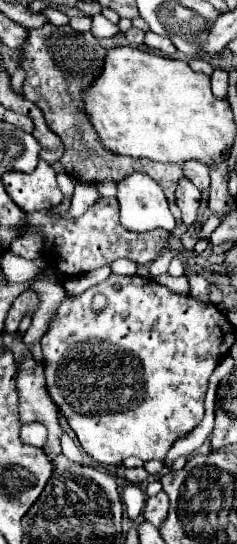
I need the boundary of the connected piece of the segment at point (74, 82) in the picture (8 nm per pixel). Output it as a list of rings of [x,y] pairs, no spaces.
[[[44,24],[40,30],[30,30],[20,56],[20,68],[26,72],[24,78],[24,96],[34,102],[46,118],[46,124],[52,132],[56,132],[64,142],[64,156],[60,158],[60,166],[82,182],[100,182],[100,180],[122,180],[124,176],[132,174],[134,170],[146,172],[152,176],[164,190],[166,198],[174,200],[176,182],[182,176],[178,164],[156,164],[152,160],[140,160],[130,156],[120,156],[104,150],[96,132],[92,130],[88,116],[84,114],[84,104],[80,100],[80,90],[100,74],[104,62],[104,48],[100,42],[90,34],[74,32],[70,26],[52,26]]]

